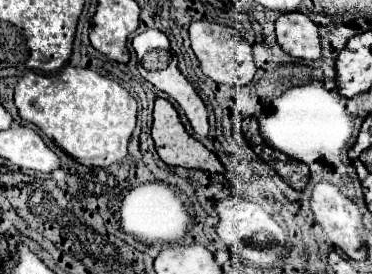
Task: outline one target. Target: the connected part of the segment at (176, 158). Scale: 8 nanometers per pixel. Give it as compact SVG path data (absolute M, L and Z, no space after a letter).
M155 99L153 119L155 121L153 121L153 127L151 127L151 137L155 141L157 155L161 157L163 163L179 165L179 167L185 167L185 169L203 169L203 171L211 171L211 173L223 173L223 165L219 163L219 159L185 131L175 107L167 99Z

